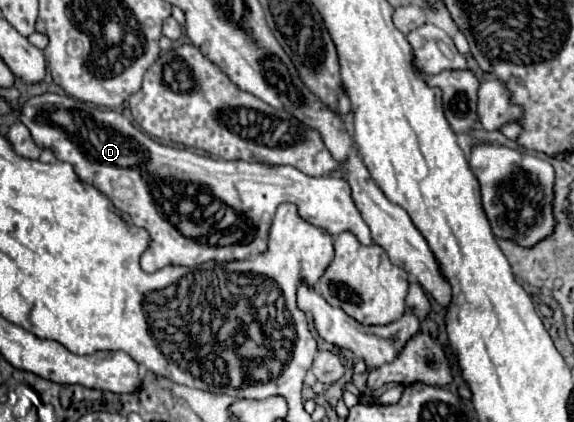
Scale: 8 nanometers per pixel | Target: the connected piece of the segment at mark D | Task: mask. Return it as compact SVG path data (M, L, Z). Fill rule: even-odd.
M41 94L33 96L19 106L19 120L29 128L33 142L39 148L47 148L55 154L57 160L69 162L77 176L99 188L109 200L125 214L131 216L135 226L149 230L151 246L141 256L141 268L145 272L155 272L163 266L197 266L207 260L225 262L225 260L249 260L267 248L267 230L275 216L275 210L283 202L291 202L297 206L299 216L327 230L331 236L341 232L351 232L361 244L373 244L369 226L363 222L357 206L351 200L351 190L347 180L333 176L305 176L293 166L273 166L261 162L245 162L245 160L215 160L209 156L197 156L191 150L181 150L173 146L159 144L157 140L145 136L137 130L121 112L83 106L81 100L73 100L69 96L59 94ZM67 110L77 122L77 132L65 132L61 124L53 124L53 112ZM231 212L235 218L233 224L225 224L225 214Z

